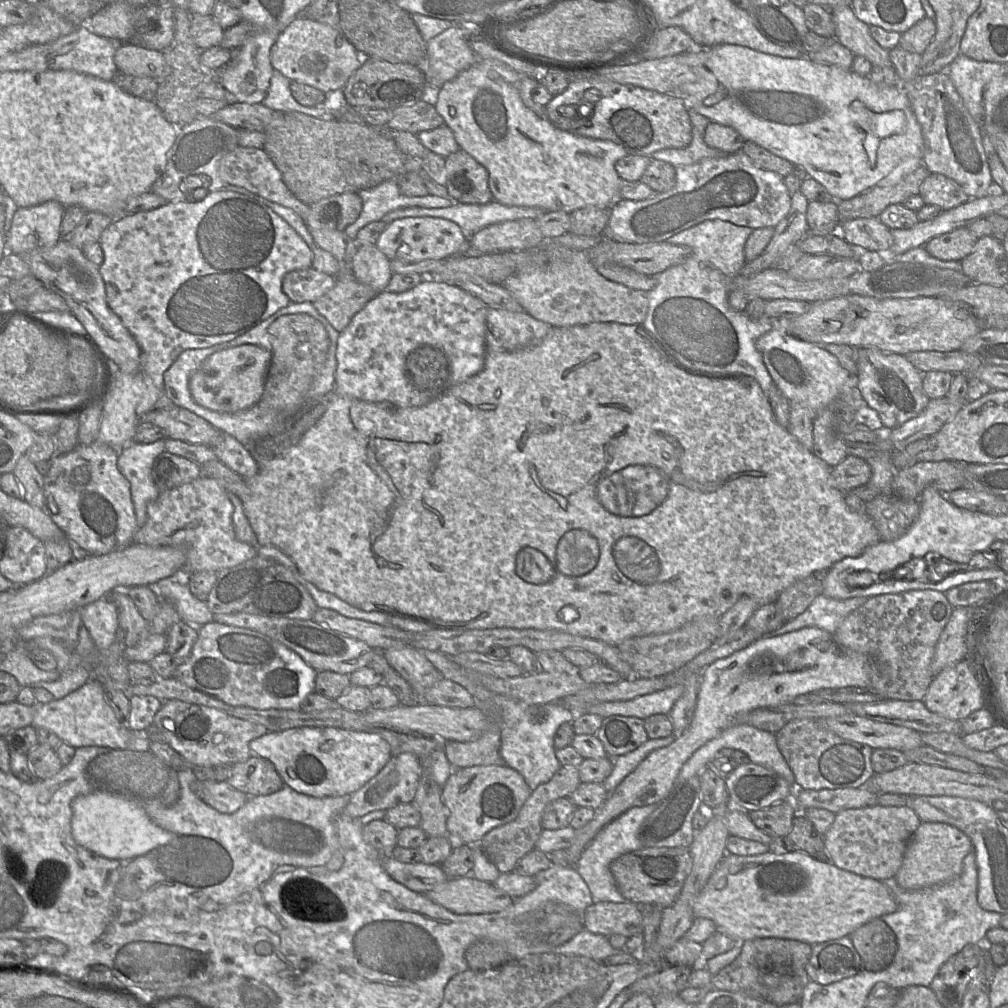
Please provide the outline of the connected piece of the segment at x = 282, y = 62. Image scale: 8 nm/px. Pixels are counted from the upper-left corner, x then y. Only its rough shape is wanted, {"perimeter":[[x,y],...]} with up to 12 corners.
{"perimeter":[[305,15],[278,35],[274,70],[324,93],[363,64],[341,31]]}

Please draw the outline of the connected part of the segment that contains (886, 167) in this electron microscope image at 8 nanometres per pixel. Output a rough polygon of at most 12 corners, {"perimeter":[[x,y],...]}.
{"perimeter":[[734,44],[679,54],[677,95],[833,200],[922,129],[902,86]]}

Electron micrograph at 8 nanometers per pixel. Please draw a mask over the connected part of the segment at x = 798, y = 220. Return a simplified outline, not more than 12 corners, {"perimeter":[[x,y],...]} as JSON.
{"perimeter":[[800,190],[770,243],[741,276],[771,268],[809,231],[809,201]]}

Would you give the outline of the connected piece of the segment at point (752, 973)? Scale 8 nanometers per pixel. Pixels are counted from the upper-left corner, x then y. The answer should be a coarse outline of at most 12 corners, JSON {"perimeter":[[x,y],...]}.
{"perimeter":[[741,941],[714,990],[779,1007],[801,1000],[812,945]]}

